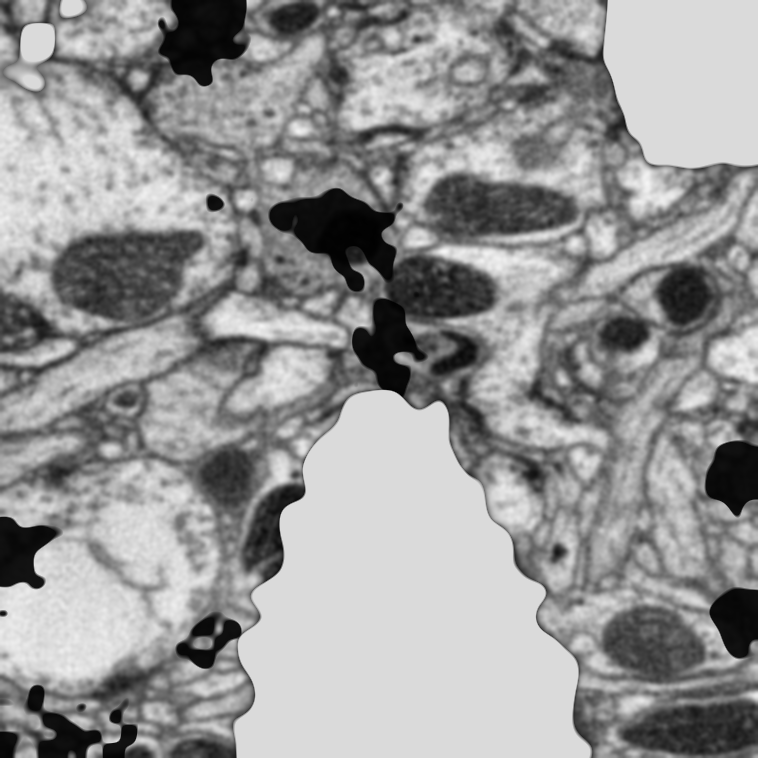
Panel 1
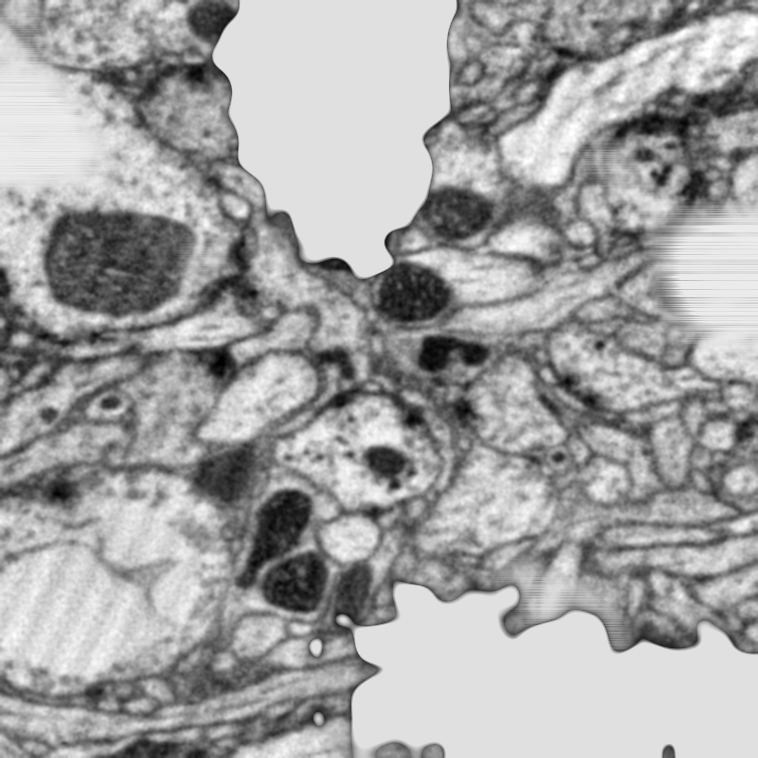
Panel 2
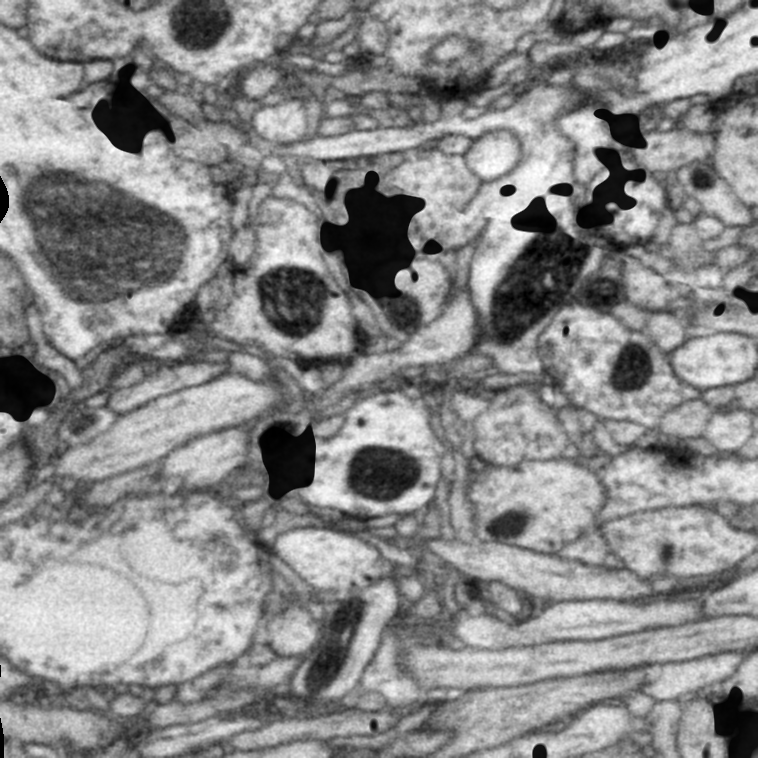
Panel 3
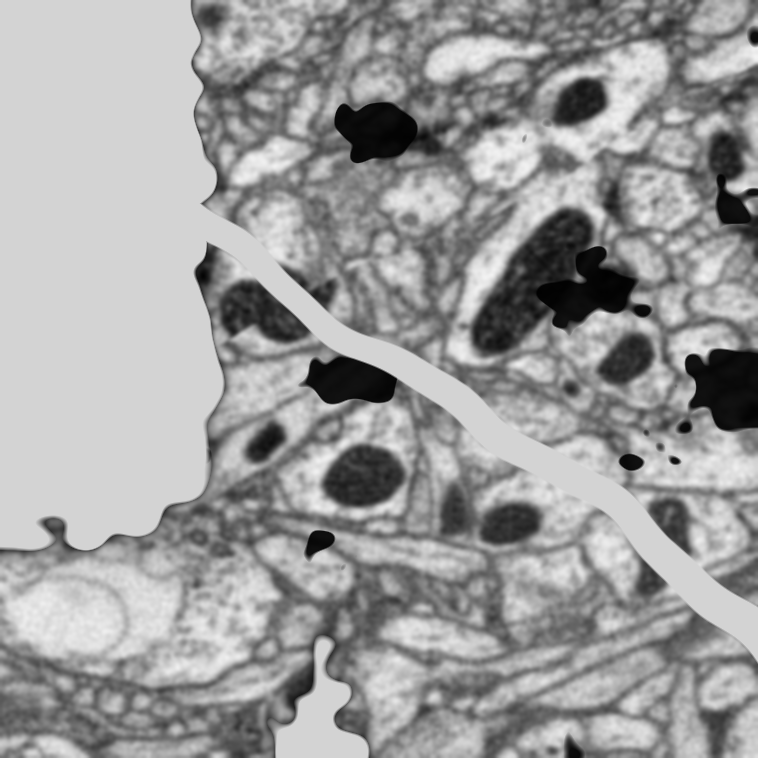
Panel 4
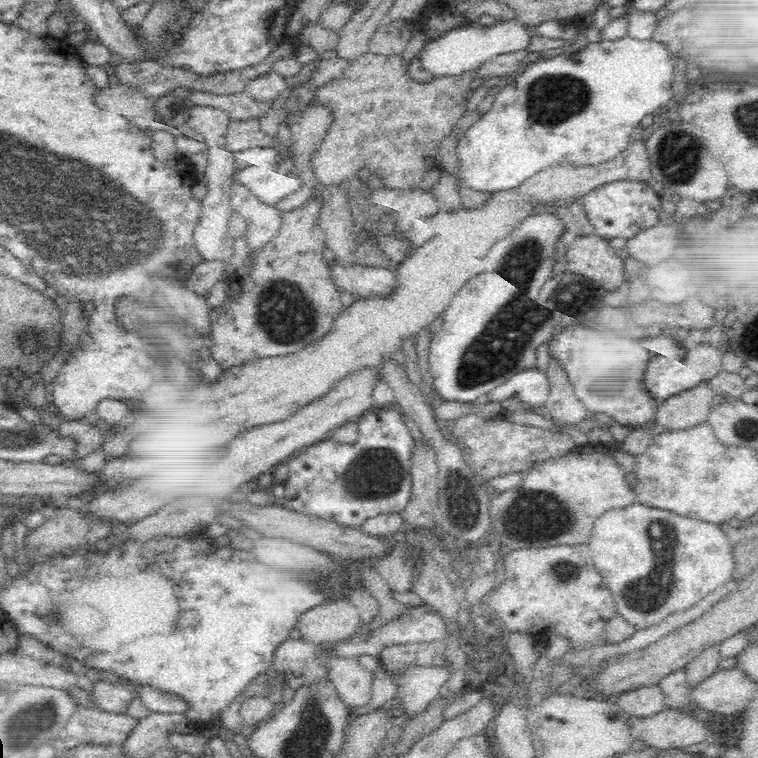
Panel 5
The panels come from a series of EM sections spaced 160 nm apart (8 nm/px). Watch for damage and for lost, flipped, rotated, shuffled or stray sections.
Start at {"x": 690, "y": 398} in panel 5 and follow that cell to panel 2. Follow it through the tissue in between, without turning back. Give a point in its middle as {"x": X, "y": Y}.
{"x": 673, "y": 447}

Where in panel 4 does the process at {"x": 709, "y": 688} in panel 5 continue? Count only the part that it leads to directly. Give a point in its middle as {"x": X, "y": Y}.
{"x": 726, "y": 685}

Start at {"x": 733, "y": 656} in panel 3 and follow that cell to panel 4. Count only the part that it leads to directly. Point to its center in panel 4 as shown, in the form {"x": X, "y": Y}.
{"x": 634, "y": 703}

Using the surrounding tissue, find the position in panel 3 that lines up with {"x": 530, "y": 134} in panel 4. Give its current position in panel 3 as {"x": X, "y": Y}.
{"x": 525, "y": 130}

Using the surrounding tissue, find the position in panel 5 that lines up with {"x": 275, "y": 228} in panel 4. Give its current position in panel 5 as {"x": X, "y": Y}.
{"x": 293, "y": 238}

